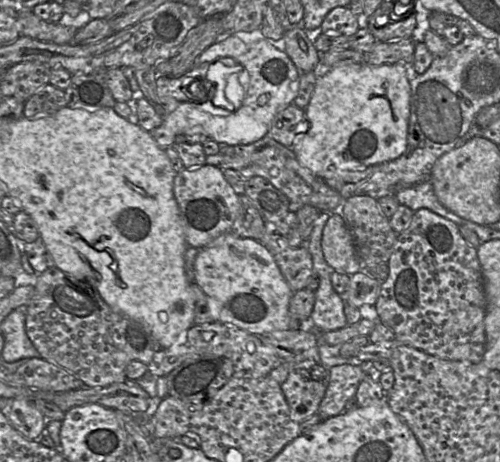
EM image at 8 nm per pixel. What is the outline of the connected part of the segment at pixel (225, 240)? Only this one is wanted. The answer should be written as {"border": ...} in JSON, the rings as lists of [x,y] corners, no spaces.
{"border":[[[228,232],[199,249],[194,263],[194,282],[207,296],[216,322],[231,324],[255,335],[301,328],[301,323],[289,312],[294,291],[282,275],[274,255],[261,241]]]}

